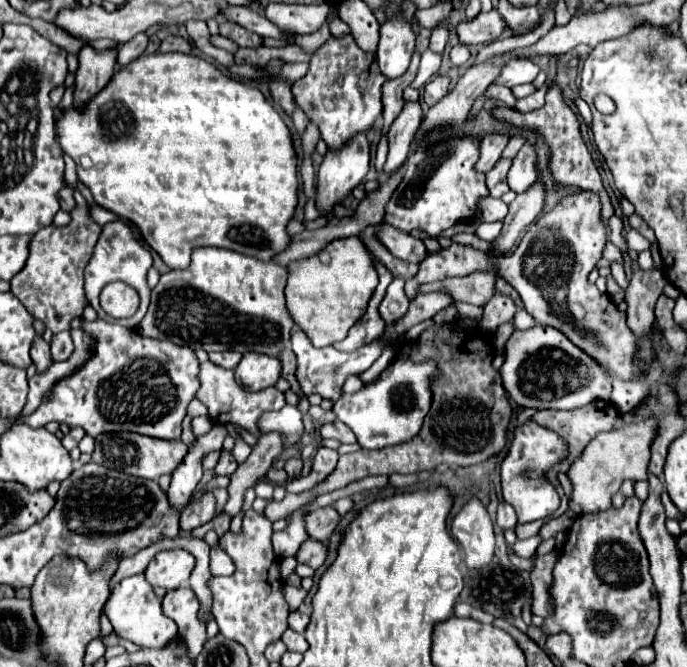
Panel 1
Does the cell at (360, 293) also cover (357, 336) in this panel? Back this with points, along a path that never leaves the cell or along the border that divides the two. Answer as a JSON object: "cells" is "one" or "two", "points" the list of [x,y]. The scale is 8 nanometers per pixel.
{"cells":"two","points":[[333,346],[335,342],[346,338],[348,331],[366,312],[370,297],[374,294],[379,283],[379,275],[373,264],[374,260]]}

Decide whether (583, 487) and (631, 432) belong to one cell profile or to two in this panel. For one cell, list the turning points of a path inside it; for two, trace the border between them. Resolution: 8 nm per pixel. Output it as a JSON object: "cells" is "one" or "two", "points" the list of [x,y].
{"cells":"one","points":[[583,483]]}

